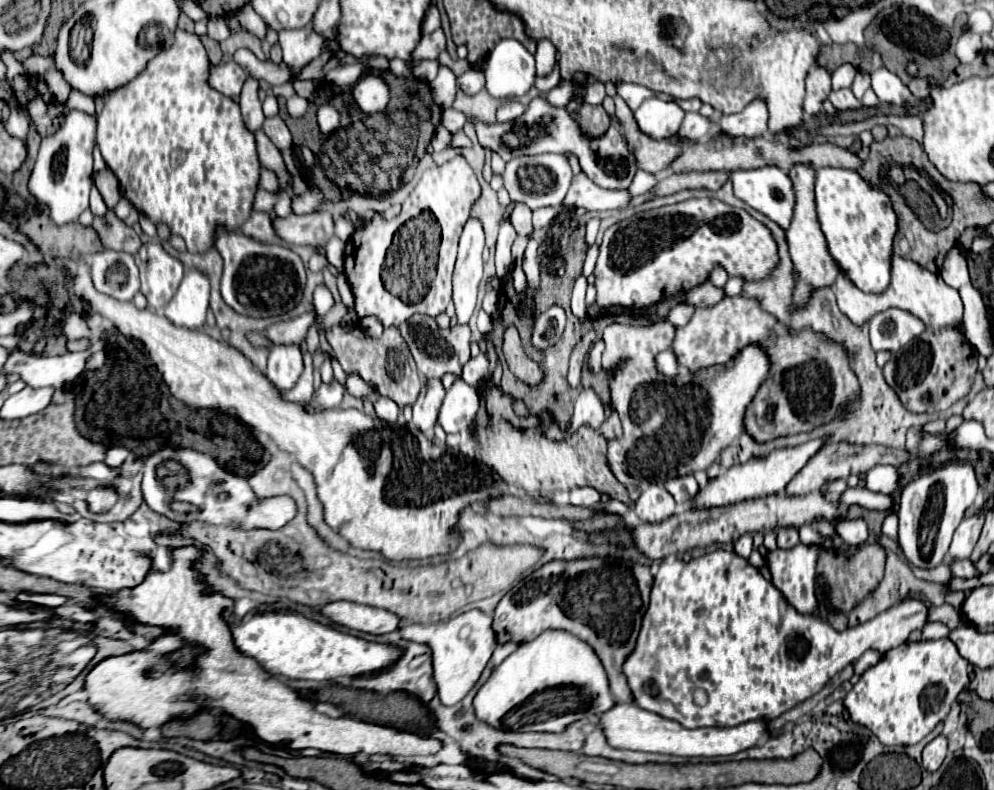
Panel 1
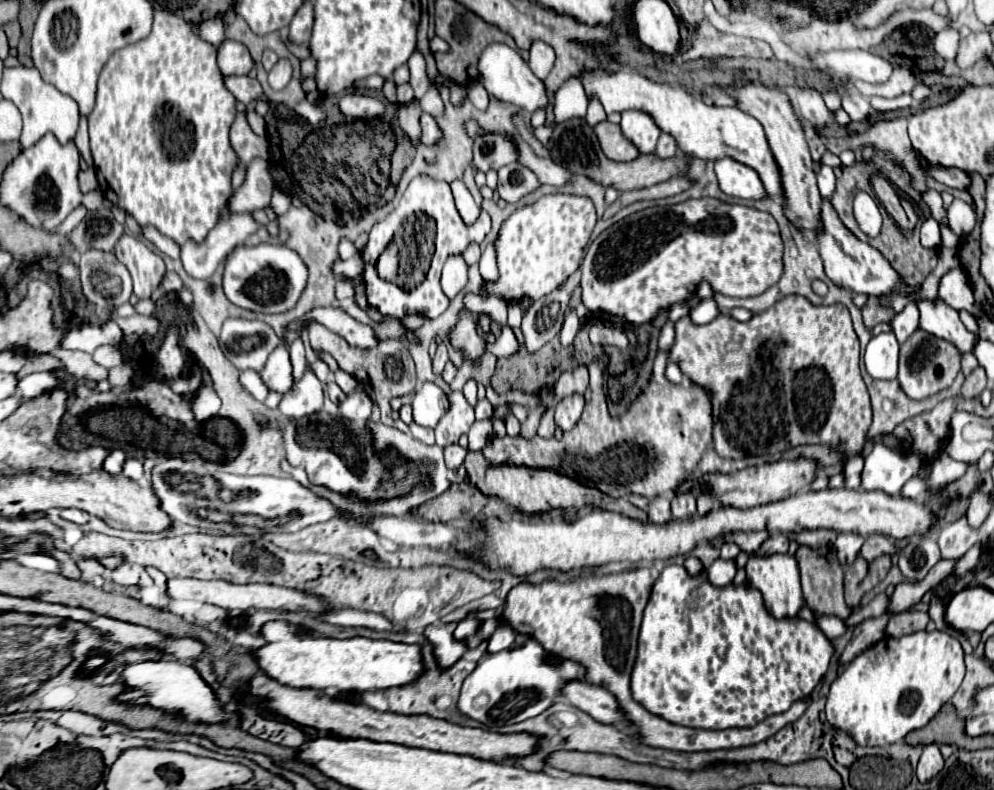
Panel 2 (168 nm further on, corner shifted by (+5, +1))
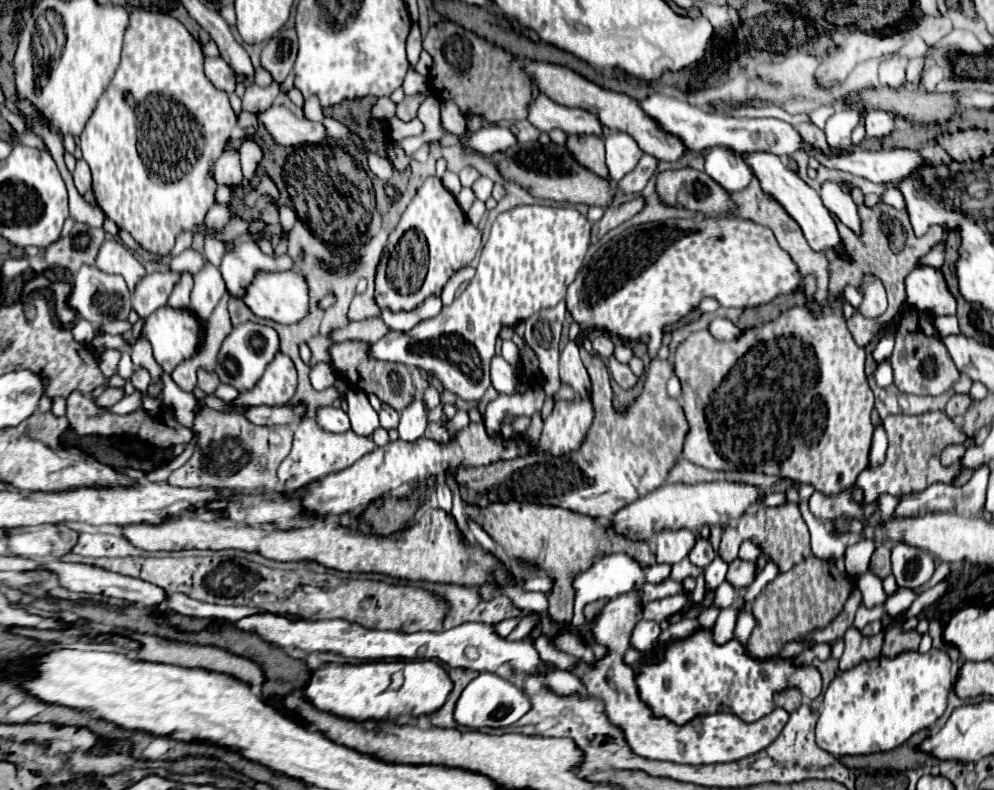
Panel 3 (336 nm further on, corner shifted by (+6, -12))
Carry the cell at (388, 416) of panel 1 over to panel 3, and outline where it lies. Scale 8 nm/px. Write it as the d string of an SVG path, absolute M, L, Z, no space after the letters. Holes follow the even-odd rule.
M333 406L321 408L317 412L317 422L319 422L319 426L323 426L329 432L347 432L347 430L351 430L351 422L349 422L347 412L341 410L341 408L333 408Z

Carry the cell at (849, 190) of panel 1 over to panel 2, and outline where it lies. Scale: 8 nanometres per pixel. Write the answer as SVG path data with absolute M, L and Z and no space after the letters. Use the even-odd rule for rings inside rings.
M822 165L820 171L818 171L818 189L820 189L820 195L832 199L834 187L836 187L836 175L832 173L832 167Z

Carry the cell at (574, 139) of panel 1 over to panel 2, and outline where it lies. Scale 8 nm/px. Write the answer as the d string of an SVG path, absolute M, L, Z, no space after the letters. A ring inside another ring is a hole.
M484 135L474 139L474 167L478 171L500 169L516 159L518 153L506 135Z

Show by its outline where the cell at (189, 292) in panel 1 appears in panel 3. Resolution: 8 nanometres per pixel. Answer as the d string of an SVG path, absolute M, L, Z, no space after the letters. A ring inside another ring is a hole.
M111 320L109 323L101 325L99 332L122 335L125 334L127 330L131 330L131 328L133 328L133 324L131 324L129 320Z

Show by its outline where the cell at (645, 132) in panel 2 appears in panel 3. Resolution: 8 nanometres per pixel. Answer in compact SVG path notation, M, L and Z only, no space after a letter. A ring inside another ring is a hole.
M613 132L611 136L607 136L605 146L607 166L613 182L619 182L625 174L629 174L643 156L639 144L635 144L635 140L631 140L631 136L627 136L625 132Z

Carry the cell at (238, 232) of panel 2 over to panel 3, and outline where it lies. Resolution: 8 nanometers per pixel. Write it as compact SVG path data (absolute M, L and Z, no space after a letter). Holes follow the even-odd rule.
M155 272L147 274L135 288L133 294L133 308L141 318L147 318L155 308L161 308L167 304L167 298L171 296L171 290L179 282L181 272Z

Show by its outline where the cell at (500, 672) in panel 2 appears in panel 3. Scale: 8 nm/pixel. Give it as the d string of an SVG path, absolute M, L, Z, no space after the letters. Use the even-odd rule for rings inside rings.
M481 672L475 680L471 680L465 690L461 692L457 706L455 706L455 720L461 726L479 730L479 728L505 728L515 724L521 716L525 716L531 710L531 702L527 694L517 688L513 682L491 674L491 672Z

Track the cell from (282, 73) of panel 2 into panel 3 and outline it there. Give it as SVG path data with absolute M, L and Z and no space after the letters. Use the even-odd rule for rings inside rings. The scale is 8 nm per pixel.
M271 82L267 88L261 88L257 84L251 84L243 96L243 108L249 112L265 110L273 104L273 100L281 94L279 82Z

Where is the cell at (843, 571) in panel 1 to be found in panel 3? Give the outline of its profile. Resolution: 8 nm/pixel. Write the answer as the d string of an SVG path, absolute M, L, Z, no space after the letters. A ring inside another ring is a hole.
M807 556L801 564L769 582L765 592L755 600L753 614L757 618L757 626L747 642L749 654L755 658L775 656L783 644L801 640L811 630L825 628L843 610L847 596L849 582L833 568L833 564L825 564L825 560Z

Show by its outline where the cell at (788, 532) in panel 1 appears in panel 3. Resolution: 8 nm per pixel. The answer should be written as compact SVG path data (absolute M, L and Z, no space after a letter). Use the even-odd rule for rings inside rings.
M735 558L731 564L729 564L729 572L727 572L727 580L739 590L741 586L751 586L751 582L755 580L757 576L757 564L755 562L745 562L745 560L739 560Z

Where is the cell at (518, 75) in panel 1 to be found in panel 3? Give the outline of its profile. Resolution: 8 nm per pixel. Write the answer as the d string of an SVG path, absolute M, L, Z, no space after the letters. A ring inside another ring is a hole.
M539 94L527 106L527 120L541 132L549 132L553 128L561 128L567 134L597 134L601 136L601 122L587 110L567 108L547 100L547 96Z

